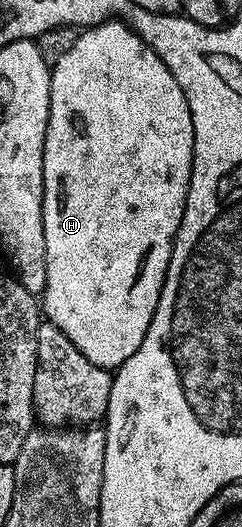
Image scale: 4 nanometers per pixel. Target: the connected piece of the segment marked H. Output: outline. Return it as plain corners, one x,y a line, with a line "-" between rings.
118,20
102,22
99,26
84,29
79,38
57,60
51,71
51,115
47,121
47,135
43,145
43,227
45,228
45,260
47,279
41,295
41,310
46,321
52,322
72,344
95,366
111,372
122,366
145,340
145,332
153,320
159,293
169,268
175,233
181,224
187,203
187,186
191,183
193,160
193,120
185,92
173,80
173,72
131,31

